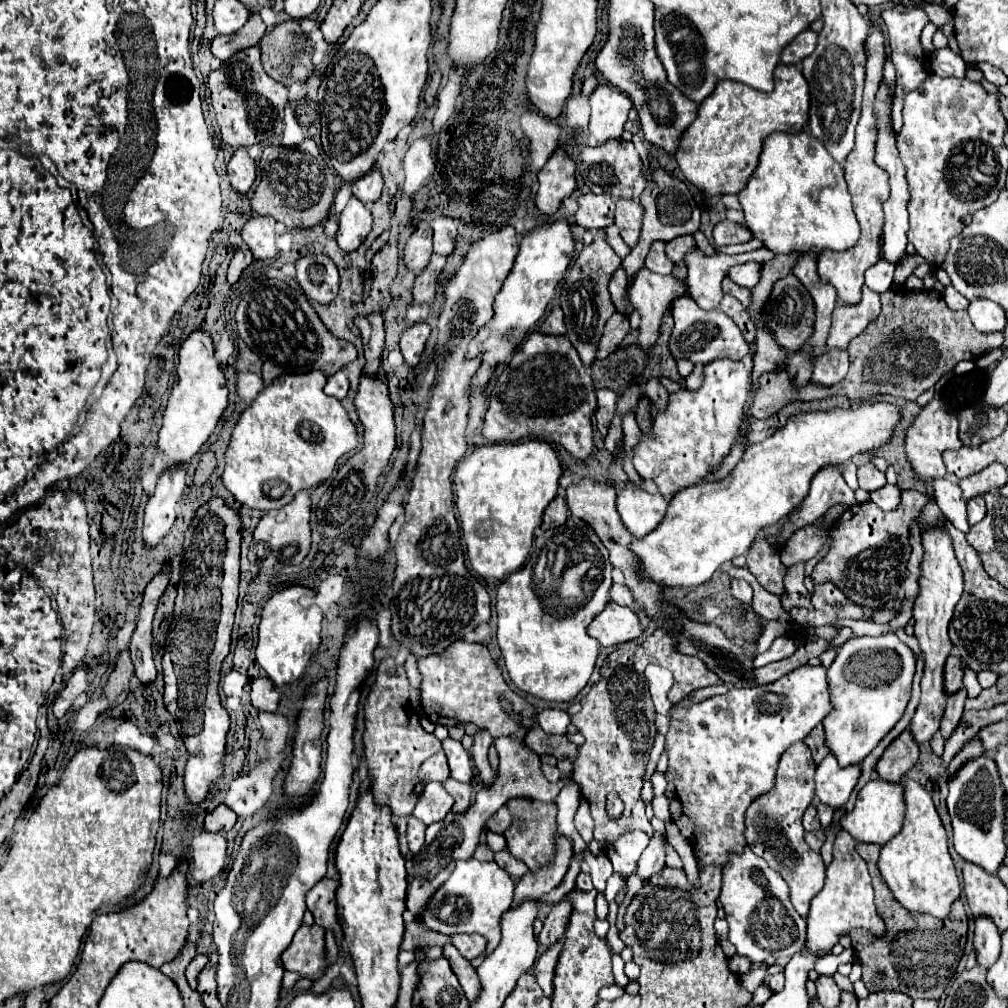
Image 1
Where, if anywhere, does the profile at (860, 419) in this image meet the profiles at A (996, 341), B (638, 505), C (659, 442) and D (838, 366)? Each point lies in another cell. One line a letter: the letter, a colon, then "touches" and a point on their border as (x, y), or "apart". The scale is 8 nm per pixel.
A: touches (859, 402)
B: touches (658, 525)
C: touches (687, 486)
D: apart

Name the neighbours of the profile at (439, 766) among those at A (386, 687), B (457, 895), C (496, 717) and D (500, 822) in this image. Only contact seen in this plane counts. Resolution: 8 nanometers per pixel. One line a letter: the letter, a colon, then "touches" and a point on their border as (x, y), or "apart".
A: touches (422, 763)
B: apart
C: apart
D: apart

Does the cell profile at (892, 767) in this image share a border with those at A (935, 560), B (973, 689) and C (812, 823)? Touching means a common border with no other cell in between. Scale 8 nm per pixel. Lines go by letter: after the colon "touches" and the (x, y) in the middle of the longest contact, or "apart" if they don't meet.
A: touches (913, 736)
B: apart
C: apart

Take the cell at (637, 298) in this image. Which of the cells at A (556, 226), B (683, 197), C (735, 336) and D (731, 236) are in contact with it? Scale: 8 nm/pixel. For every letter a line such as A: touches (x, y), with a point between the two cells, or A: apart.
A: apart
B: touches (635, 274)
C: touches (677, 298)
D: apart

